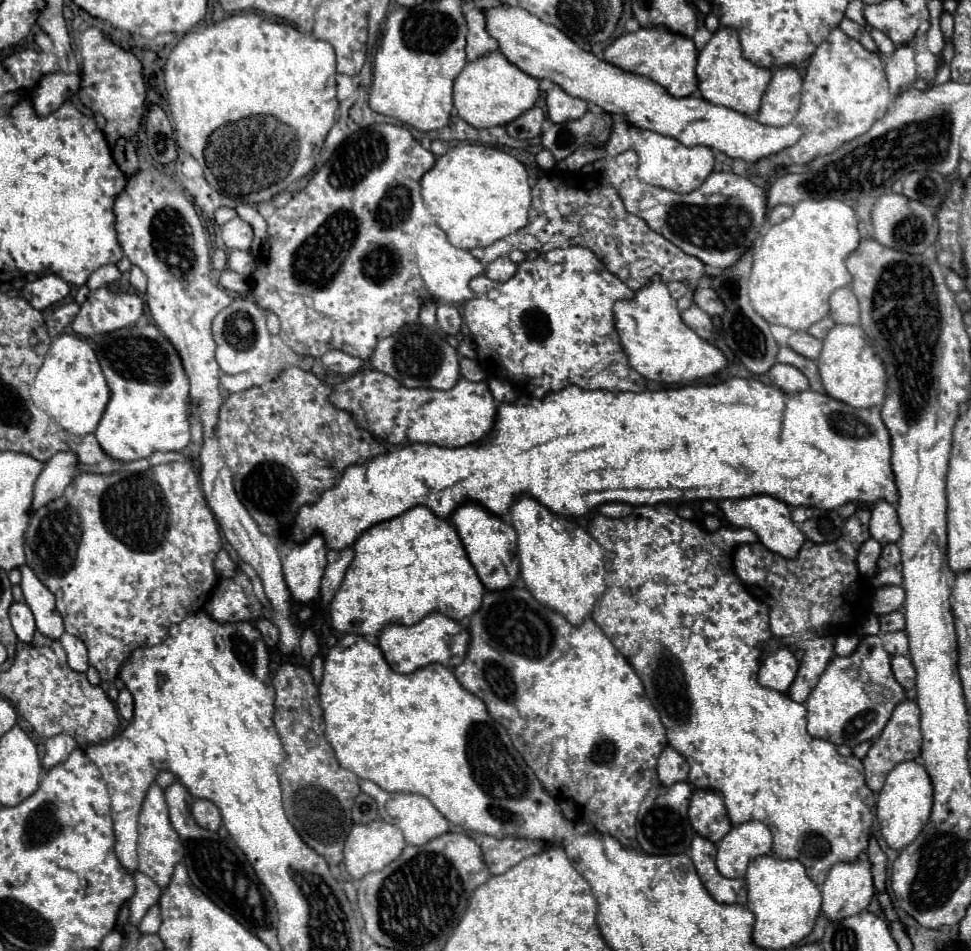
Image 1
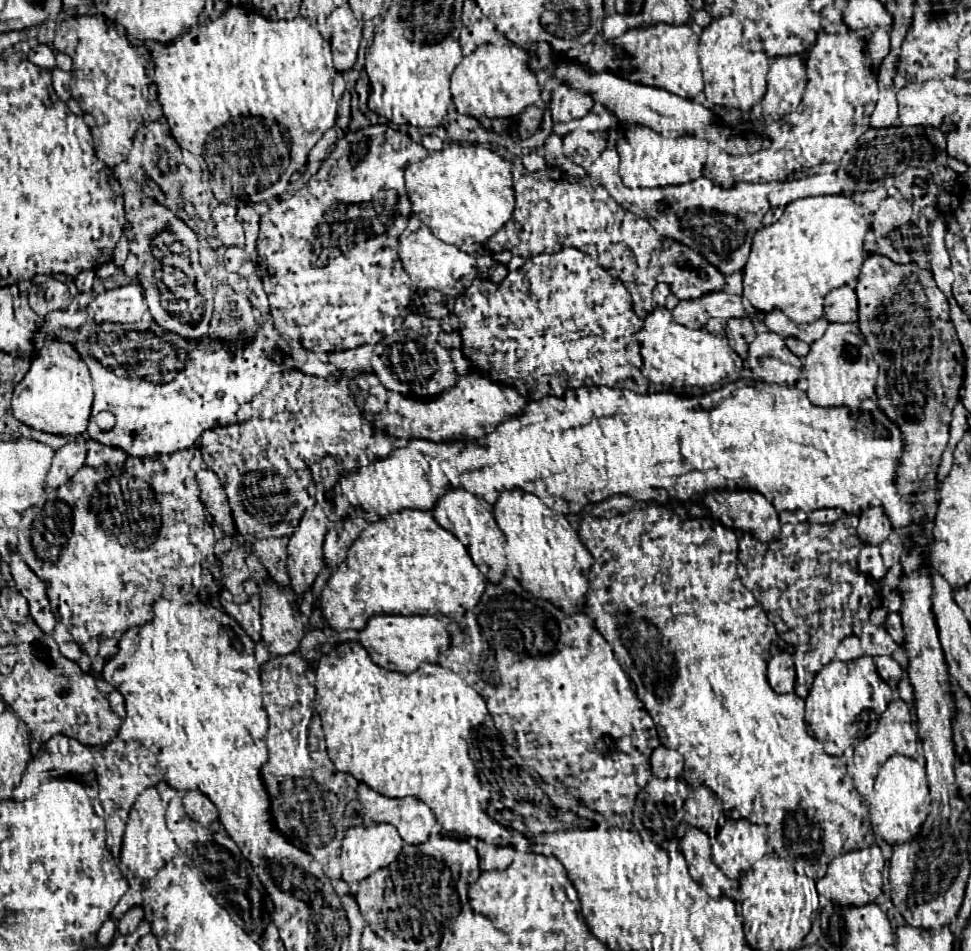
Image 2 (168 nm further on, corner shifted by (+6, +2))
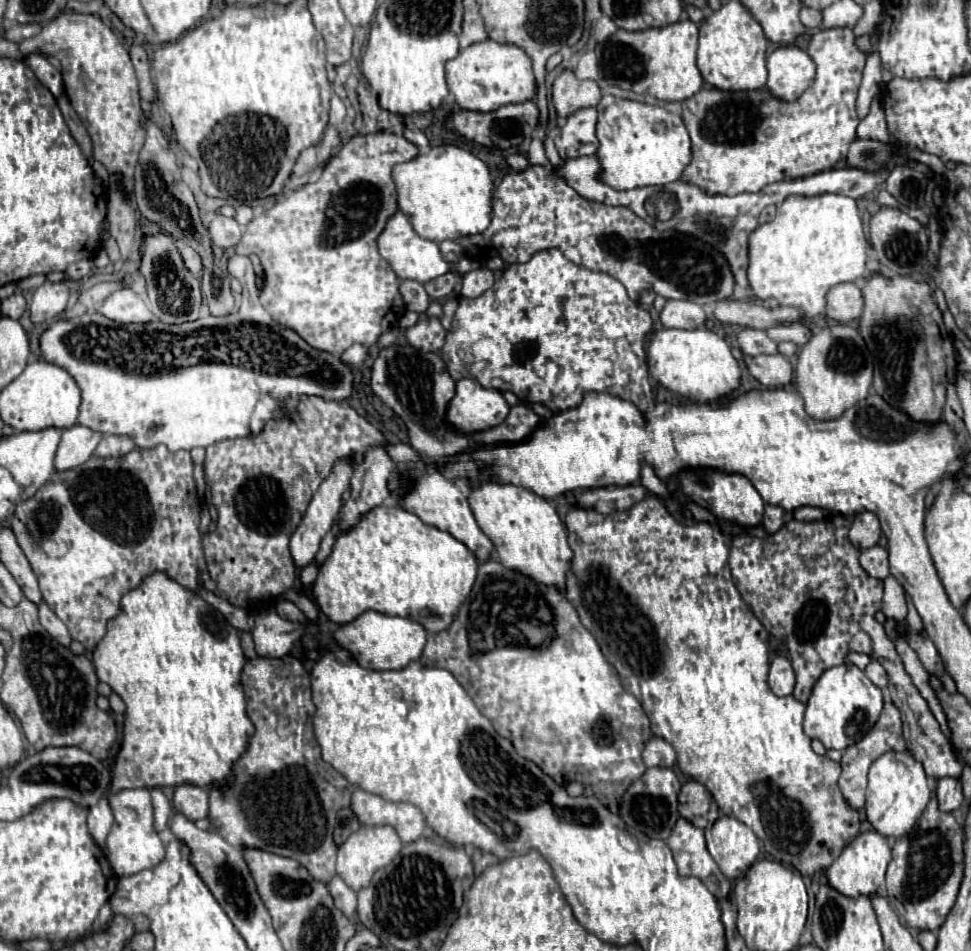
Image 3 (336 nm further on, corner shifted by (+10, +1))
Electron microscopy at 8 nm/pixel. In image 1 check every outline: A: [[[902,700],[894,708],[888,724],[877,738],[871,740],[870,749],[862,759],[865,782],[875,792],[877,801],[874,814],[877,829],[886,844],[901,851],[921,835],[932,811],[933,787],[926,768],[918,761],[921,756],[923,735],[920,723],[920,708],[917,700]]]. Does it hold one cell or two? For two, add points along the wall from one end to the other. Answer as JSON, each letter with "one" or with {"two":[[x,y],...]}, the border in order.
{"A":{"two":[[917,760],[911,759],[899,762],[886,775],[881,789],[876,793]]}}

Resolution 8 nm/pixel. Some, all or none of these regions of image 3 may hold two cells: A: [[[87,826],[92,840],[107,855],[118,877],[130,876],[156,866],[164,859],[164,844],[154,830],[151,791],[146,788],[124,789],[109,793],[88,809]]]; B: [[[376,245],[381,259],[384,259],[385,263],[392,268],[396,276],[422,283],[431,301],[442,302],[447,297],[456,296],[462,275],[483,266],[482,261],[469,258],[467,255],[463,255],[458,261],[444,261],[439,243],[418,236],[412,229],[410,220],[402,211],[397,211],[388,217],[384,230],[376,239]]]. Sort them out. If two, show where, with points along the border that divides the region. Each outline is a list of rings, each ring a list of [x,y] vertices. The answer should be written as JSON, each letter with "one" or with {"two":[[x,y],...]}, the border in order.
{"A":{"two":[[107,796],[112,814],[112,822],[105,837],[106,853]]},"B":{"two":[[461,275],[451,269],[422,284]]}}

